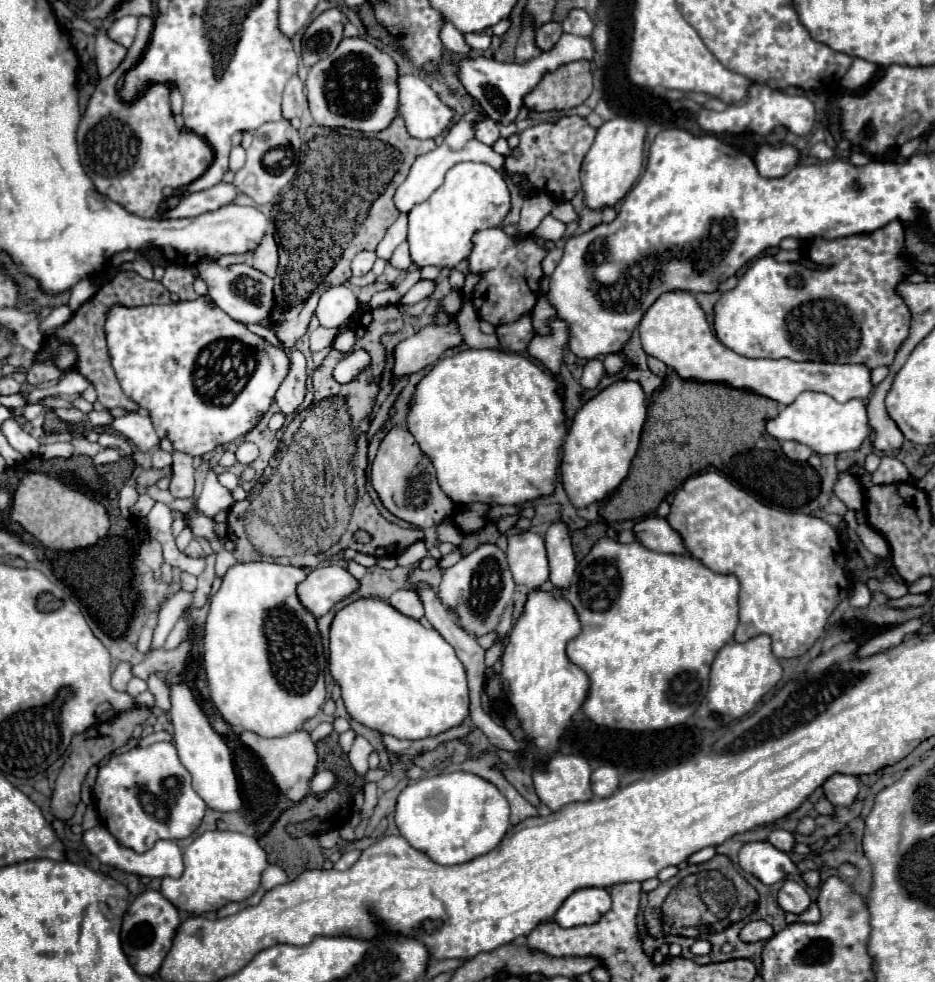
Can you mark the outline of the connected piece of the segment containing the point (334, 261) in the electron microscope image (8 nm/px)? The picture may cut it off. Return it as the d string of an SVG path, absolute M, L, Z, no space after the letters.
M394 118L392 124L382 132L352 132L346 128L318 128L312 126L306 132L304 140L304 154L300 160L300 168L294 176L294 180L286 186L286 190L280 194L280 200L272 208L272 222L276 226L276 242L280 252L280 268L274 278L276 288L276 336L282 340L284 348L290 348L288 354L292 356L292 368L288 370L288 376L284 378L284 384L280 384L276 392L276 404L284 414L294 414L304 396L306 396L306 358L302 352L294 350L294 340L298 340L316 310L318 298L322 292L334 284L344 284L352 276L350 262L352 256L356 256L362 250L374 252L378 242L384 238L386 230L392 226L396 216L400 214L394 206L394 192L396 188L406 180L408 170L416 156L434 150L434 140L414 140L408 136L404 128L404 120Z

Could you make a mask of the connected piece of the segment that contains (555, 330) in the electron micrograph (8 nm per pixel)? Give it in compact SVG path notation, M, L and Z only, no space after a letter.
M552 318L550 322L552 334L550 336L534 336L528 354L542 362L552 374L558 374L560 364L562 364L562 350L566 348L568 342L568 324L564 324L558 318Z

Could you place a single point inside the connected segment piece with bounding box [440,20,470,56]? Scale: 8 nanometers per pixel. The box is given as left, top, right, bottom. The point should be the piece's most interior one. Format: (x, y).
(453, 39)

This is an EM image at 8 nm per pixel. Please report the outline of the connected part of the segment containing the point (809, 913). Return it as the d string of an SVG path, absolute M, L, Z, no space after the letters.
M810 902L810 906L808 906L802 914L798 914L798 920L800 920L800 922L810 922L810 924L814 924L816 920L820 920L820 910L818 910L818 906L816 906L814 902Z

